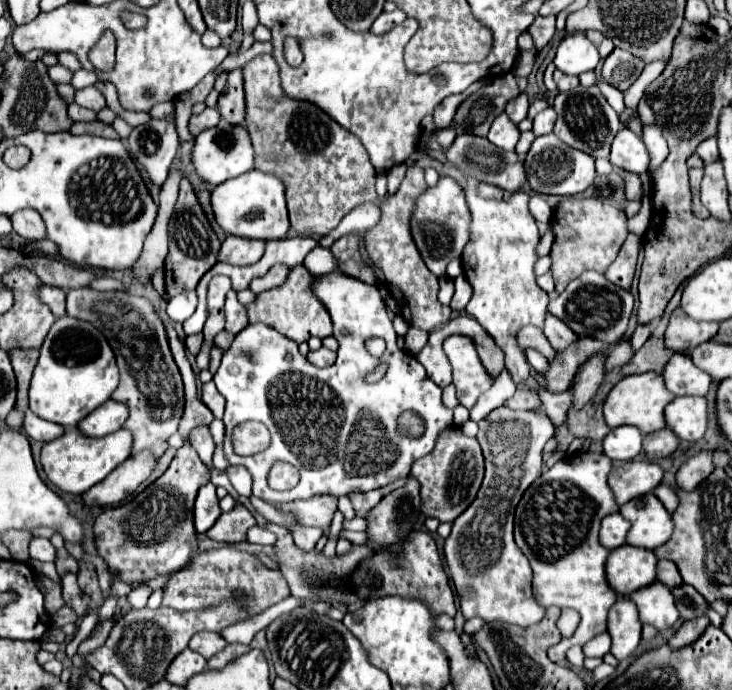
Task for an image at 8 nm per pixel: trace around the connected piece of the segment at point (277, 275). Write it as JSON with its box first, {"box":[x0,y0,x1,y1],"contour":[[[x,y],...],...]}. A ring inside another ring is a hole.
{"box":[249,263,291,293],"contour":[[[277,263],[275,267],[271,267],[271,271],[267,271],[267,275],[259,277],[259,279],[253,279],[249,289],[253,293],[259,293],[259,291],[267,291],[271,287],[277,287],[277,285],[283,285],[287,281],[287,275],[291,273],[291,267],[283,267],[281,263]]]}

